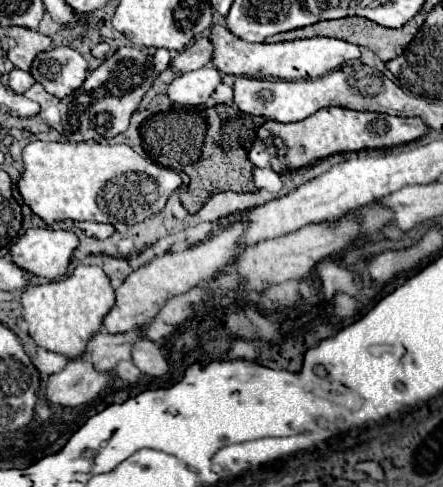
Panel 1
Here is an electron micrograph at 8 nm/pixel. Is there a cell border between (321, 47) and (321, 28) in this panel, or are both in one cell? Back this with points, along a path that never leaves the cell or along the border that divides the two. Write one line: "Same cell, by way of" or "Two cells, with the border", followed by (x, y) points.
Two cells, with the border (264, 43), (324, 36), (340, 38), (351, 44), (362, 46), (364, 49)

